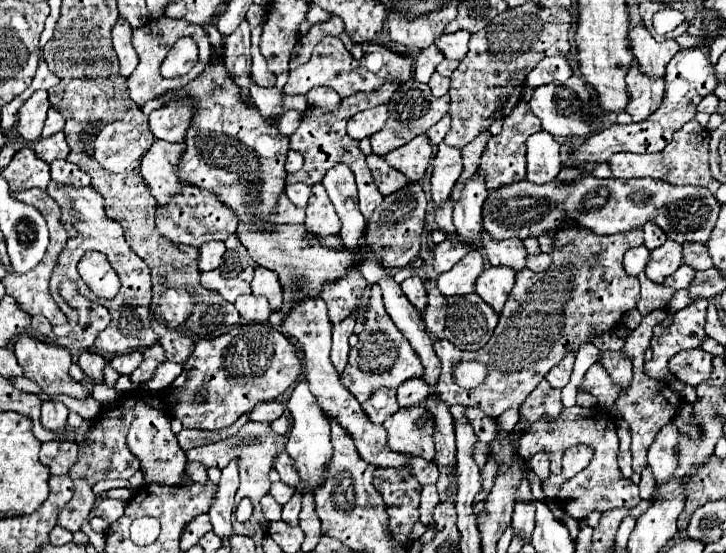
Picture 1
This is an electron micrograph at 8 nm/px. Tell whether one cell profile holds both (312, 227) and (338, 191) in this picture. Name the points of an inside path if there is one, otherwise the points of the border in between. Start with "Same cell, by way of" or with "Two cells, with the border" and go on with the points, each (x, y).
Two cells, with the border (322, 183), (327, 190), (329, 199), (334, 205), (335, 213), (339, 216), (342, 223), (339, 235)

